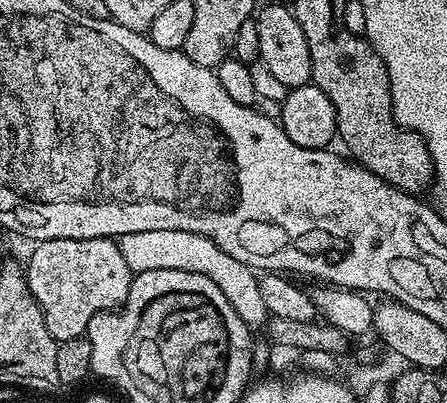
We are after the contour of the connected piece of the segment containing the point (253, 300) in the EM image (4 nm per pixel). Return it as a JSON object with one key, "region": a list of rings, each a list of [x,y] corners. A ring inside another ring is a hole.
{"region":[[[132,231],[128,235],[117,238],[120,253],[124,255],[124,263],[128,263],[131,274],[157,269],[175,269],[176,271],[196,271],[196,275],[208,275],[220,291],[232,303],[232,307],[251,327],[265,326],[268,314],[264,307],[264,298],[260,296],[258,287],[259,274],[249,269],[244,263],[232,259],[218,247],[211,237],[201,237],[192,231]]]}

